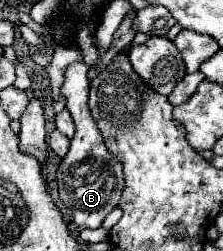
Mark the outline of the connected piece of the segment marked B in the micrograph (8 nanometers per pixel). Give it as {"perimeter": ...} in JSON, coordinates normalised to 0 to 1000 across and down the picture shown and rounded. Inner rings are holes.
{"perimeter":[[[350,247],[314,255],[287,287],[287,335],[278,335],[278,382],[296,390],[296,430],[314,438],[341,534],[314,558],[314,598],[278,629],[260,661],[260,749],[269,749],[269,797],[323,837],[323,869],[350,892],[350,908],[448,908],[457,876],[529,821],[538,773],[556,749],[556,701],[547,701],[547,653],[520,637],[466,582],[457,534],[404,462],[395,438],[395,263]]]}

